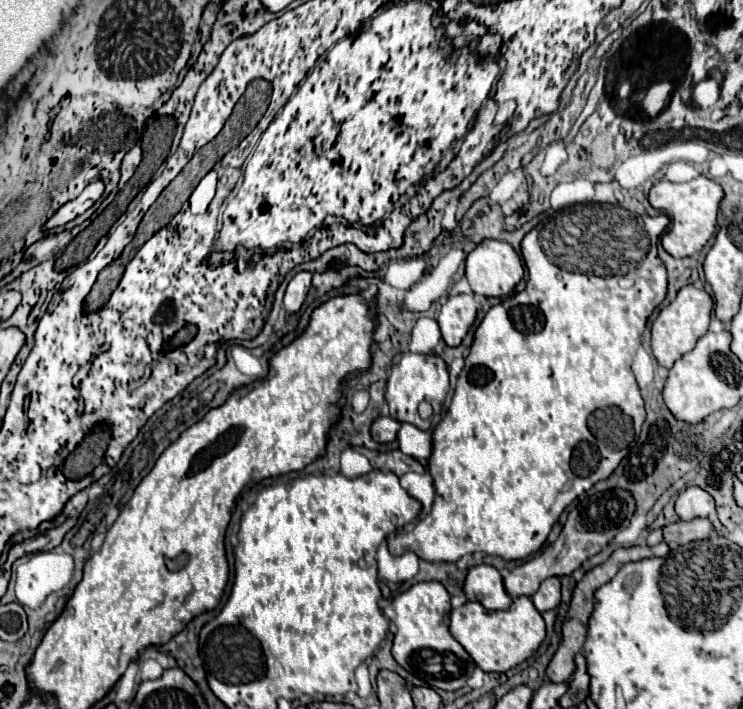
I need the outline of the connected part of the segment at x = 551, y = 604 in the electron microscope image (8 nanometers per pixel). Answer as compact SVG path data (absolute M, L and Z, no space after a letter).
M550 577L550 579L542 581L540 589L532 595L532 601L540 613L554 609L560 603L560 579Z

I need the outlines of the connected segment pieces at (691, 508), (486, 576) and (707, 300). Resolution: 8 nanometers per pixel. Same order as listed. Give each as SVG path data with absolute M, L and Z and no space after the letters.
M692 485L678 495L676 513L682 521L692 521L696 517L710 517L714 513L714 499L704 489Z
M476 565L470 569L464 593L468 601L480 601L486 609L508 609L512 605L512 597L506 593L502 575L492 565Z
M688 285L678 291L676 299L670 305L666 305L652 323L652 351L658 365L670 369L684 353L694 349L696 341L708 331L712 309L714 309L714 301L704 289Z

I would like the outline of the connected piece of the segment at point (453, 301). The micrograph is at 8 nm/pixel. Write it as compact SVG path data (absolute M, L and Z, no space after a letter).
M450 295L442 305L436 321L442 331L442 339L450 347L458 347L466 337L468 329L476 319L476 299L474 295Z

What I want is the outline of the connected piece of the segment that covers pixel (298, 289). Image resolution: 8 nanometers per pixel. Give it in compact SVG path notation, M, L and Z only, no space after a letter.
M300 271L288 283L288 289L286 289L286 295L284 295L284 309L286 309L286 313L294 315L294 313L300 311L300 307L302 307L302 303L306 299L306 293L310 289L310 281L312 281L312 275Z

